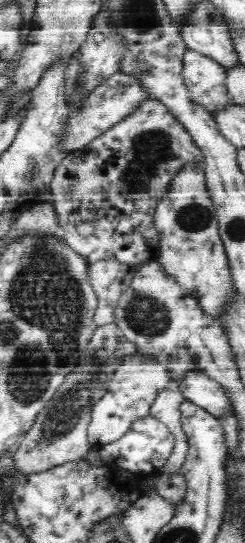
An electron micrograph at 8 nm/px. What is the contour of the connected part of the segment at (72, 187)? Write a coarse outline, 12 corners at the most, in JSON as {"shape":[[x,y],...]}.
{"shape":[[149,100],[58,166],[57,236],[158,261],[156,210],[204,151]]}

